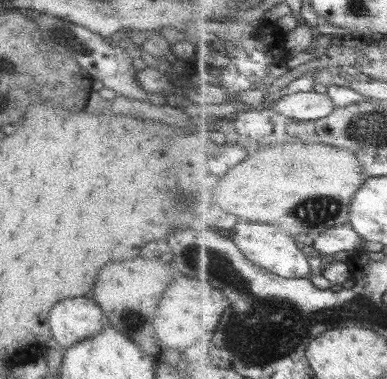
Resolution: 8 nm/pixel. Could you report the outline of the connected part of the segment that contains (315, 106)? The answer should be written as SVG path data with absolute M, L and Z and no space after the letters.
M299 92L283 97L274 106L284 119L321 120L336 110L333 98L319 92Z

